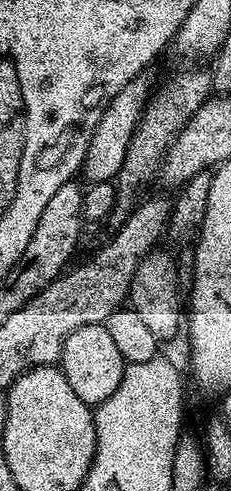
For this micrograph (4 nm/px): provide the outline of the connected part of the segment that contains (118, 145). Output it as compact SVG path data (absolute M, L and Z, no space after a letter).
M151 68L141 70L136 76L129 78L129 82L121 86L121 90L117 90L112 100L107 101L87 141L87 153L81 169L81 176L84 176L87 184L114 181L116 174L121 170L121 162L125 162L127 147L135 133L135 125L143 116L143 109L153 92L153 87L151 88L155 82L153 73Z

